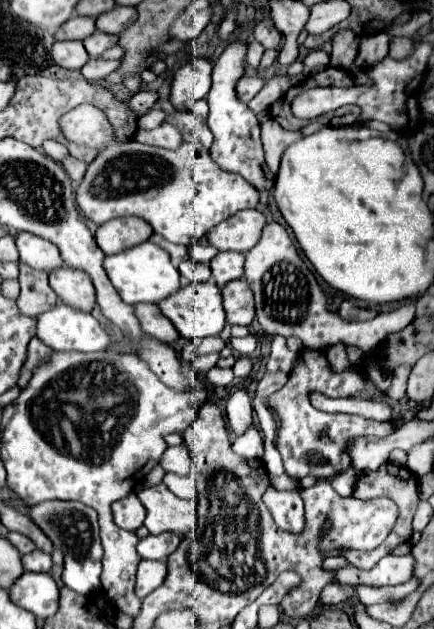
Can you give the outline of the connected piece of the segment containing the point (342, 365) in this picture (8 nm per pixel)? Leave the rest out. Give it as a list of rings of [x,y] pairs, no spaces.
[[[334,344],[334,346],[330,346],[328,352],[326,352],[326,356],[328,356],[328,360],[330,360],[330,364],[332,364],[332,368],[334,368],[336,372],[342,372],[342,370],[348,370],[348,368],[356,368],[356,370],[358,370],[358,366],[354,366],[354,364],[348,360],[346,346],[344,346],[344,344]]]

